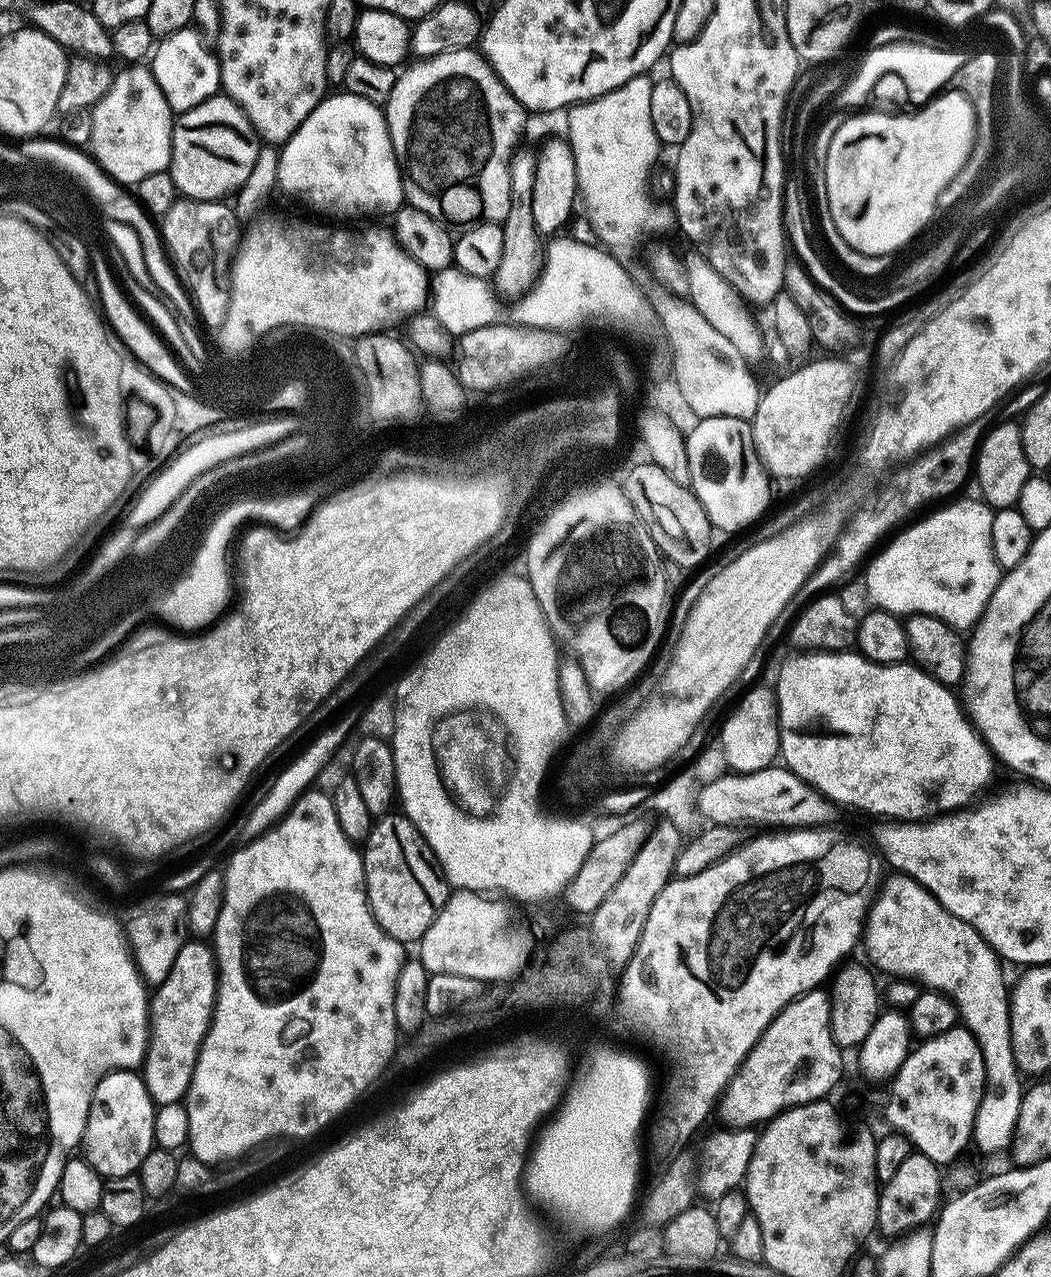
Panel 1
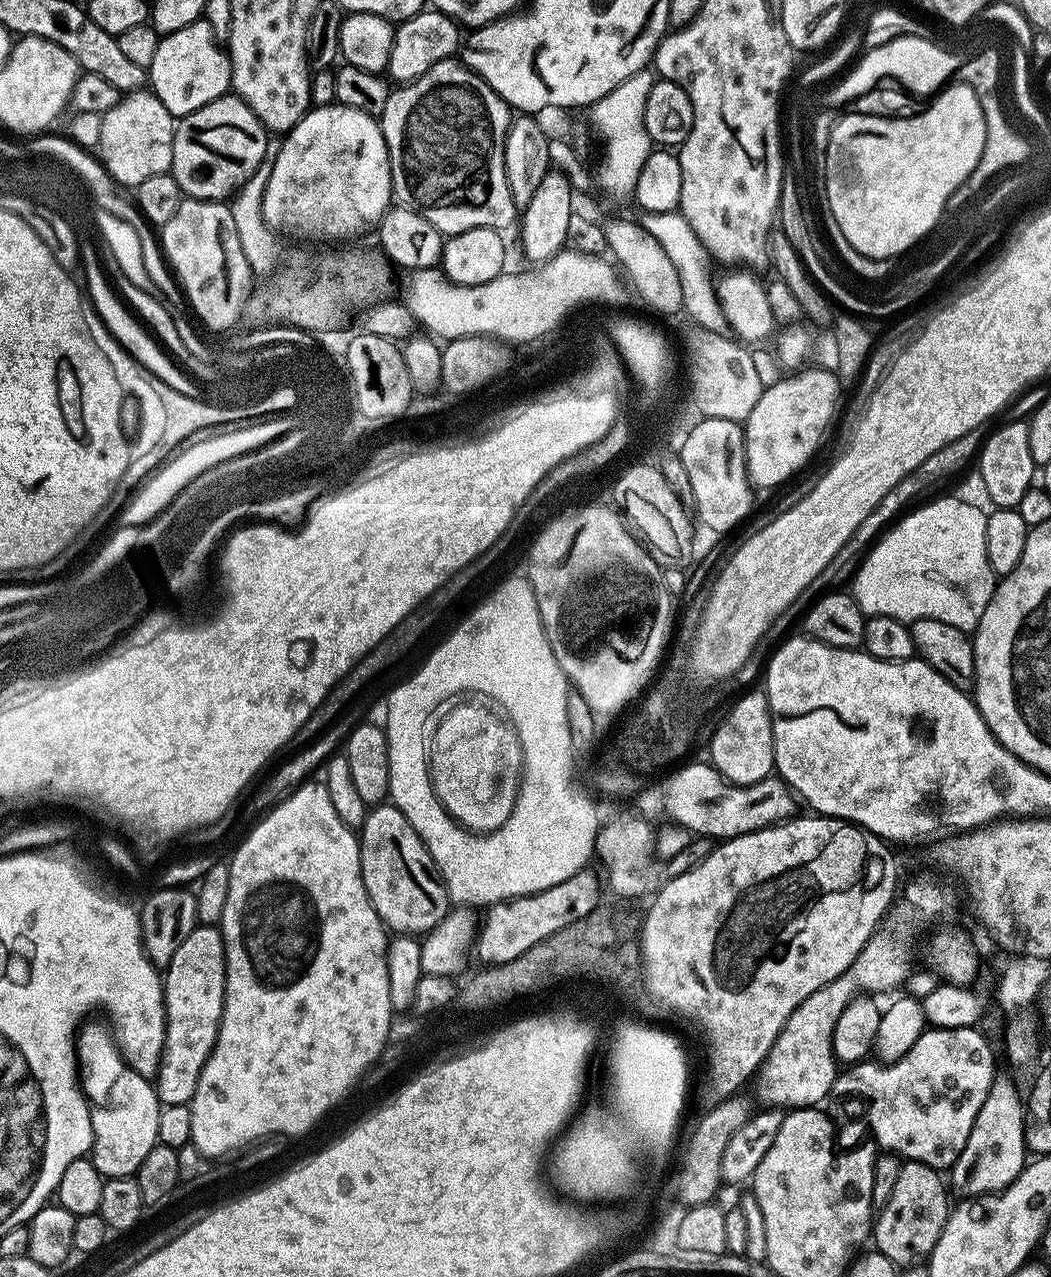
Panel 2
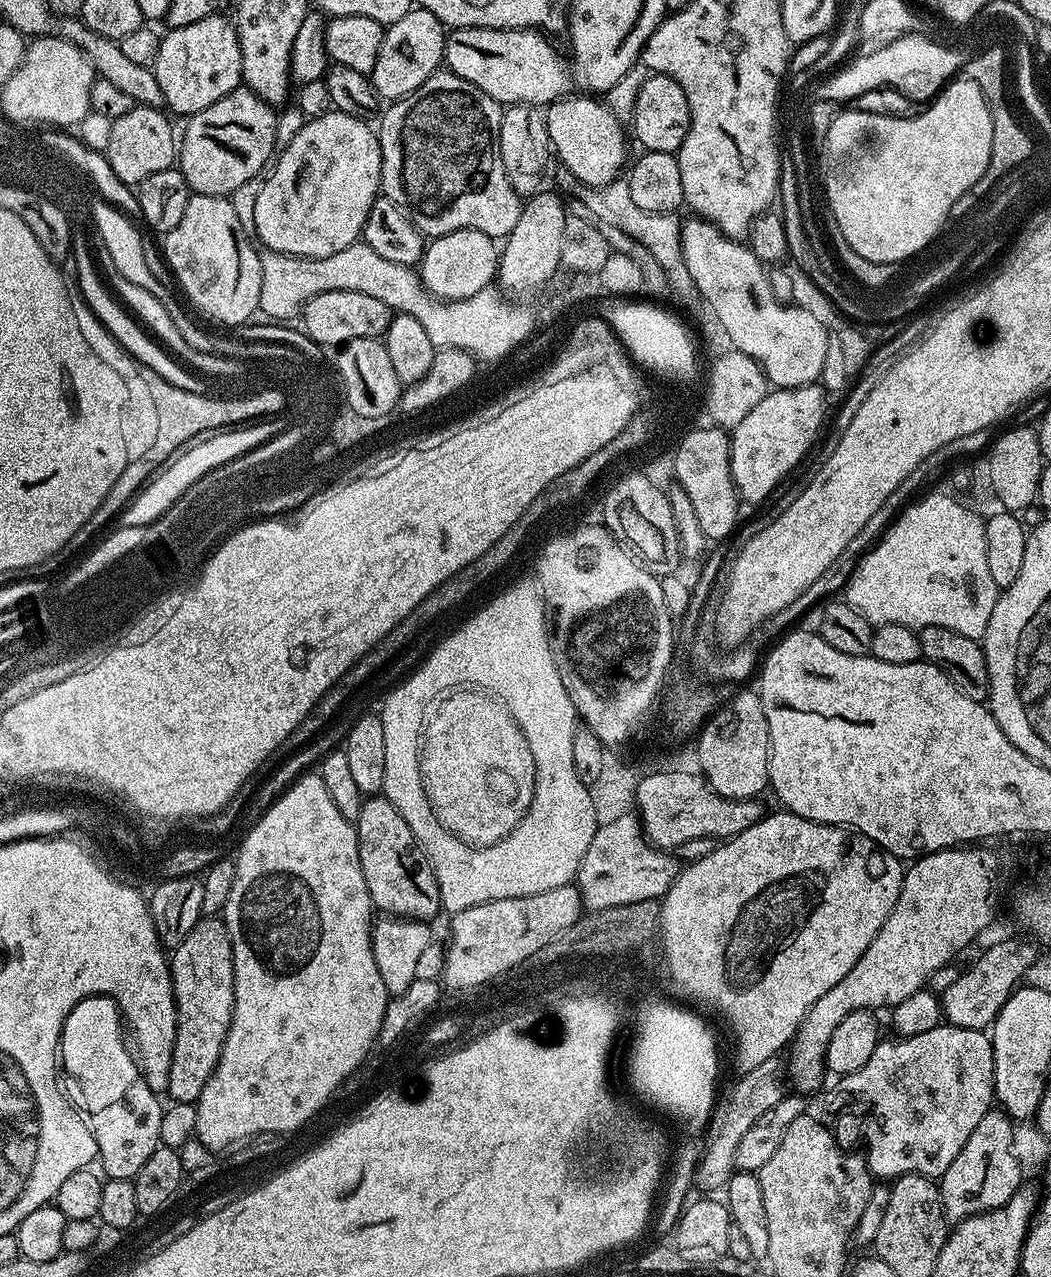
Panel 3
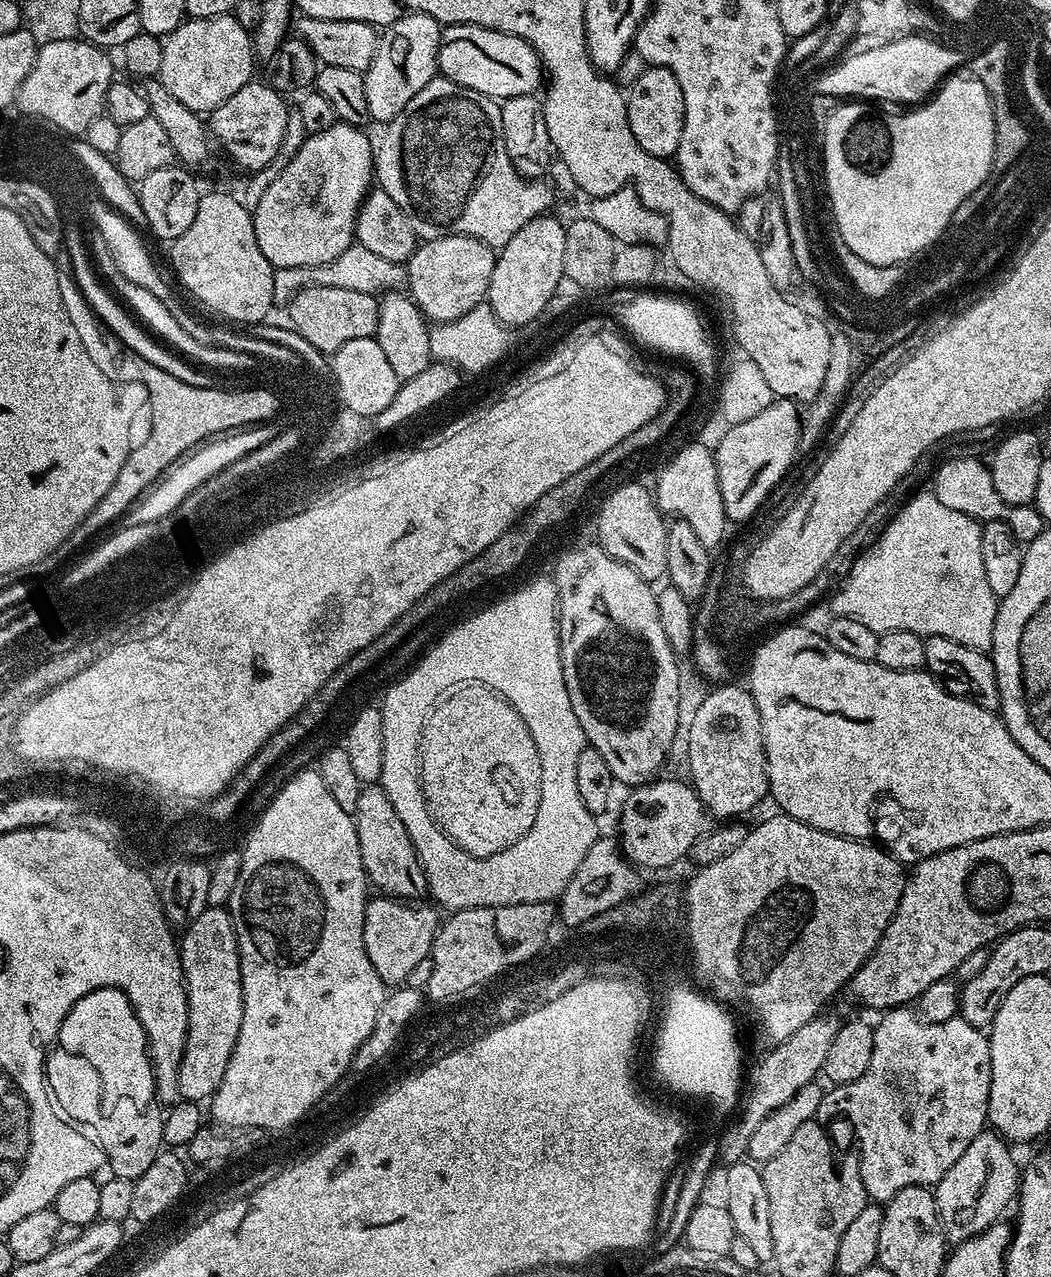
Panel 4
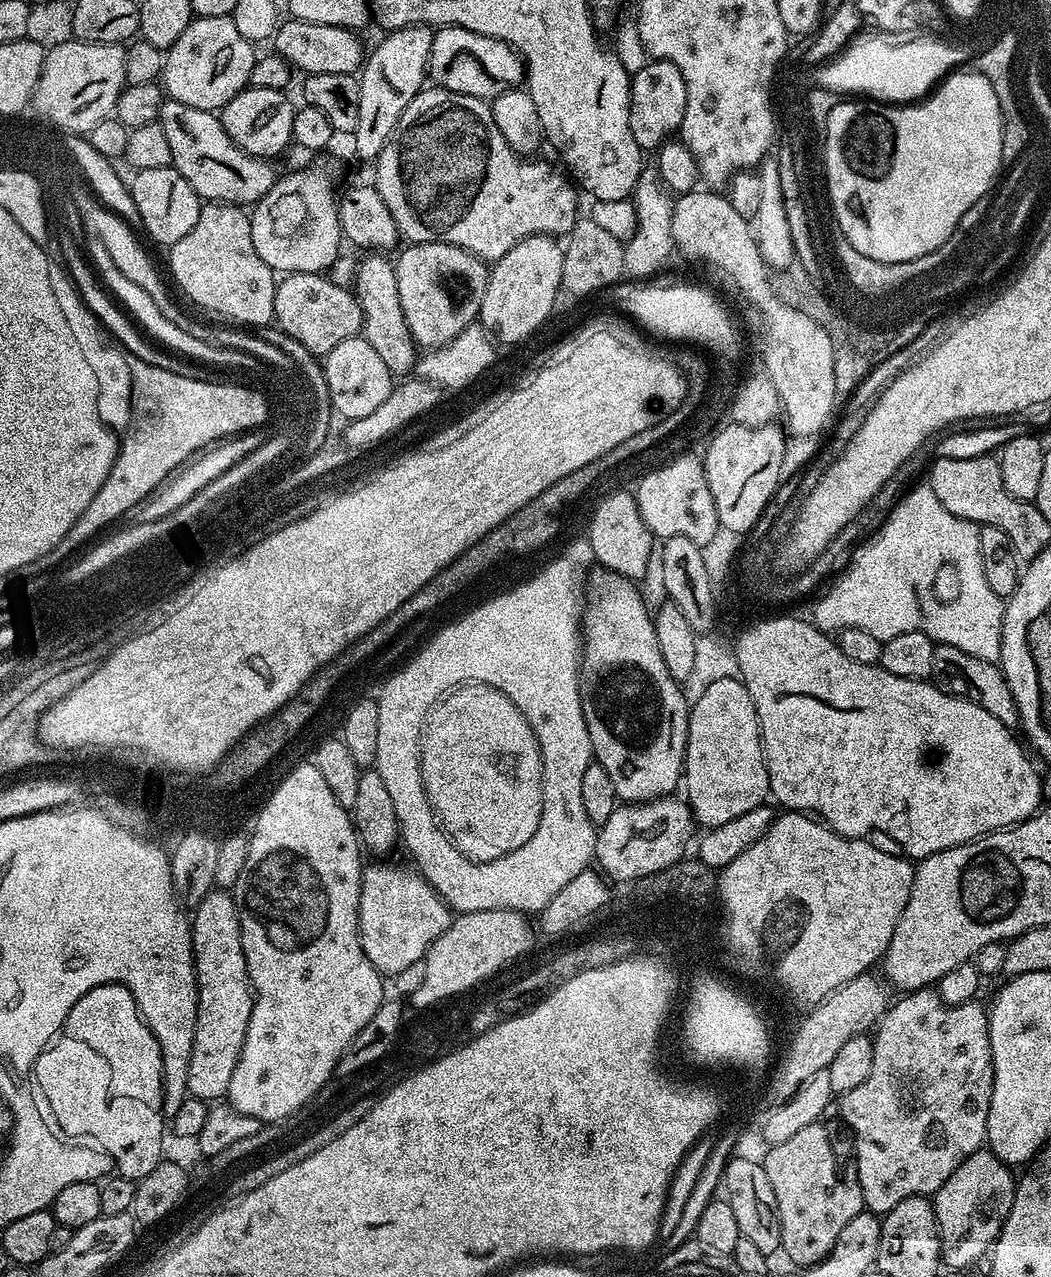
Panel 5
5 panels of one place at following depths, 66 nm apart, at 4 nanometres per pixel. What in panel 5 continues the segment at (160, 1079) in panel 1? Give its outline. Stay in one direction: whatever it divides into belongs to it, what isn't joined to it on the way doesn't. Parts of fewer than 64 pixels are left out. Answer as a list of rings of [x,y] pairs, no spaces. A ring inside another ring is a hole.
[[[228,890],[208,892],[206,898],[195,905],[190,923],[198,990],[198,1018],[194,1030],[194,1050],[190,1054],[188,1094],[205,1102],[220,1102],[228,1095],[230,1078],[234,1078],[234,1066],[242,1054],[252,1013],[252,983],[248,980],[246,958],[242,954],[242,934],[235,895]]]

